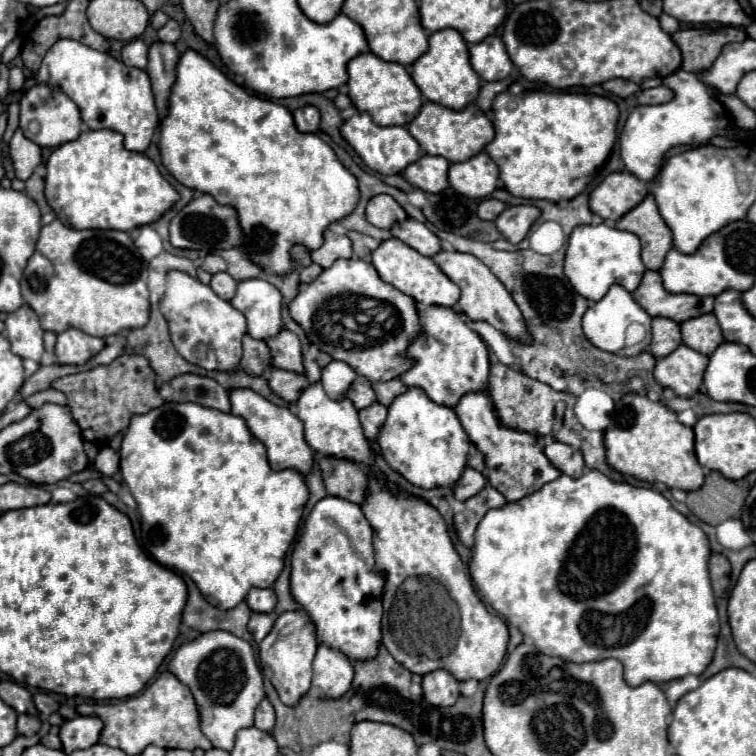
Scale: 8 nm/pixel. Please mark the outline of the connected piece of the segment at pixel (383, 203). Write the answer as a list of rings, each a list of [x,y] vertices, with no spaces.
[[[385,193],[371,197],[365,213],[367,213],[367,221],[381,229],[391,229],[393,223],[403,221],[407,217],[403,207],[391,195],[385,195]]]

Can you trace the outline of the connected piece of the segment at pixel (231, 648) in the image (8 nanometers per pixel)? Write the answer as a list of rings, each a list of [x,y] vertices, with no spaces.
[[[229,631],[203,633],[175,651],[169,671],[193,693],[203,735],[213,743],[213,747],[231,751],[237,731],[253,727],[255,707],[265,697],[263,675],[257,667],[253,647]]]

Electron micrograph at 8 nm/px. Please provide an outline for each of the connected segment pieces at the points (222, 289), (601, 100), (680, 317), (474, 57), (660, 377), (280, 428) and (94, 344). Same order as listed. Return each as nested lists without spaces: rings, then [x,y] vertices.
[[[215,273],[211,277],[211,283],[209,287],[225,301],[231,301],[233,295],[235,295],[235,289],[237,289],[237,281],[233,277],[229,277],[229,273]]]
[[[541,90],[511,95],[509,91],[505,91],[495,97],[493,111],[495,111],[493,121],[495,139],[485,147],[485,151],[497,163],[505,189],[515,197],[547,199],[547,201],[573,199],[575,195],[583,193],[593,173],[606,162],[617,139],[619,107],[615,101],[601,95]]]
[[[647,271],[641,285],[633,291],[633,297],[651,317],[667,317],[677,323],[711,313],[715,303],[715,297],[675,295],[665,291],[659,271]]]
[[[491,35],[491,37],[483,39],[481,43],[471,45],[469,53],[471,53],[471,65],[483,81],[505,79],[513,69],[507,49],[505,49],[501,37],[497,37],[497,35]]]
[[[679,345],[671,355],[663,357],[655,365],[655,379],[663,387],[671,387],[681,397],[691,397],[703,383],[703,373],[709,359],[687,345]]]
[[[231,389],[229,399],[231,399],[231,413],[247,419],[251,433],[267,447],[269,463],[275,471],[297,469],[299,473],[309,473],[313,465],[313,451],[303,437],[303,425],[295,413],[291,413],[287,407],[279,407],[267,401],[259,393],[253,393],[253,389]]]
[[[71,327],[57,335],[55,355],[57,355],[59,363],[83,365],[93,355],[97,355],[103,347],[105,347],[105,341],[101,337],[93,337],[93,335],[87,335],[83,331]]]

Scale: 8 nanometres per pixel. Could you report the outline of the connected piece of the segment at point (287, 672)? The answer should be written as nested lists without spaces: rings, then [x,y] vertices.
[[[285,611],[277,617],[269,635],[259,643],[259,665],[263,675],[273,683],[285,705],[295,705],[311,687],[311,663],[317,651],[315,625],[309,615],[299,611]]]

